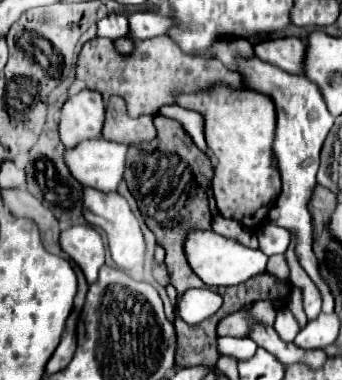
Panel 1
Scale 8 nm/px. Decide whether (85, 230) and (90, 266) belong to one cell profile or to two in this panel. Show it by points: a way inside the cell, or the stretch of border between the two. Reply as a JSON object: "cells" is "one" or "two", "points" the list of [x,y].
{"cells":"one","points":[[87,244]]}

